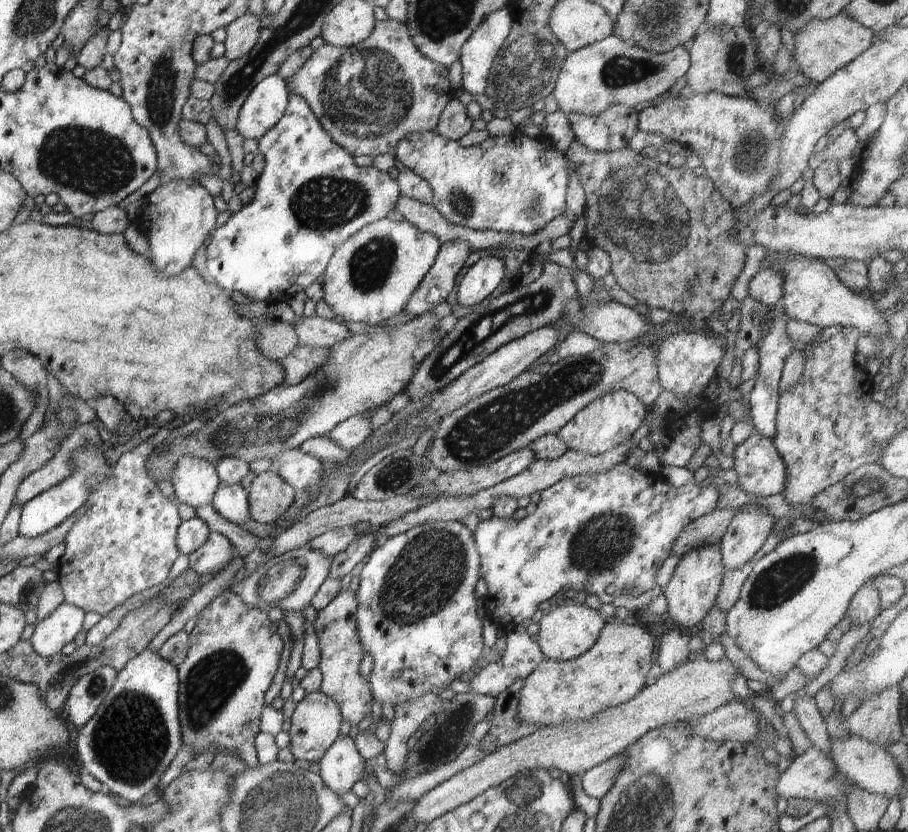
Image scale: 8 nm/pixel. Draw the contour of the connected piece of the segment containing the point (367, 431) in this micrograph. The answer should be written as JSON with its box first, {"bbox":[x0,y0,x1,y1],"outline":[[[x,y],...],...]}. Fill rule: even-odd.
{"bbox":[326,415,373,451],"outline":[[[356,415],[338,423],[326,435],[340,448],[350,451],[357,446],[362,446],[372,433],[373,428],[370,425],[370,419],[362,418],[362,415]]]}

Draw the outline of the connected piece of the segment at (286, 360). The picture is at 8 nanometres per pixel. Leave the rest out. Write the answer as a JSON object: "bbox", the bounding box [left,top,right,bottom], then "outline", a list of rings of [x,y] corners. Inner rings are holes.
{"bbox":[277,347,329,387],"outline":[[[294,347],[282,360],[277,361],[280,367],[282,367],[284,373],[283,384],[285,387],[292,386],[302,382],[308,375],[312,375],[313,372],[321,367],[324,361],[329,359],[329,348],[320,347]]]}

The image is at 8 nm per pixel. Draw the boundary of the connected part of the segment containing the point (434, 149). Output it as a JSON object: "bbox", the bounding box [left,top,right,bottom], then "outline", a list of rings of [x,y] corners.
{"bbox":[394,131,573,235],"outline":[[[416,131],[405,134],[405,137],[398,141],[394,155],[404,167],[428,182],[433,190],[432,206],[444,219],[455,225],[477,231],[533,235],[558,216],[568,212],[566,192],[570,182],[568,174],[573,164],[557,147],[548,146],[544,150],[544,158],[536,160],[536,168],[526,168],[524,156],[514,144],[514,136],[488,137],[478,145],[464,148],[459,141],[448,140],[437,132]]]}

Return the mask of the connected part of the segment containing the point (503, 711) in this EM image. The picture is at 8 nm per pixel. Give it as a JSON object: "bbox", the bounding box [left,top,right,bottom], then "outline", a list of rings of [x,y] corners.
{"bbox":[477,679,540,753],"outline":[[[524,679],[515,680],[496,697],[495,709],[489,718],[490,729],[487,735],[477,742],[484,753],[497,751],[501,746],[531,735],[540,728],[536,725],[521,723],[517,719],[519,696],[523,686]]]}

